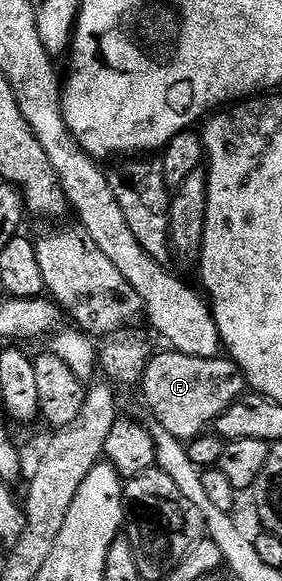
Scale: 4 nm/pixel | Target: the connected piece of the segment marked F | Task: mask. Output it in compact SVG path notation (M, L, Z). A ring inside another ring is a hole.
M163 351L150 358L143 372L141 390L147 400L147 409L155 416L155 425L165 427L169 435L173 435L178 441L190 443L196 437L202 437L214 426L215 420L225 415L248 392L249 386L243 371L235 366L230 359L197 359L189 355L181 355L174 351Z

